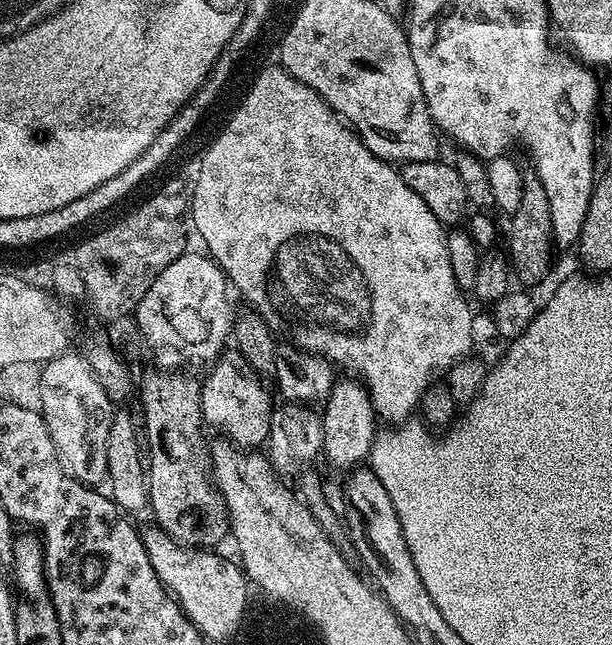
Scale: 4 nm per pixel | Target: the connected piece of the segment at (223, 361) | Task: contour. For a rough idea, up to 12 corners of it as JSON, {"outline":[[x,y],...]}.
{"outline":[[238,350],[200,385],[203,423],[241,450],[267,441],[274,409]]}

